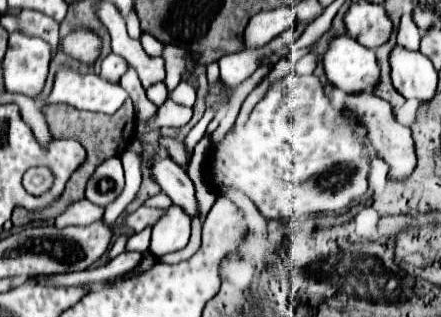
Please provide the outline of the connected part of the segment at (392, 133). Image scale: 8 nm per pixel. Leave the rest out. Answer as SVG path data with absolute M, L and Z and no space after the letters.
M362 93L360 97L358 95L346 95L344 105L352 107L354 113L358 115L358 119L366 125L368 137L370 137L372 145L376 147L378 157L388 165L388 177L394 181L406 181L412 175L412 169L416 167L416 147L414 147L410 129L402 127L396 121L390 103L374 97L372 93Z

